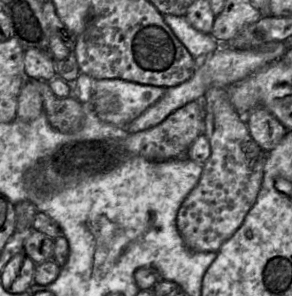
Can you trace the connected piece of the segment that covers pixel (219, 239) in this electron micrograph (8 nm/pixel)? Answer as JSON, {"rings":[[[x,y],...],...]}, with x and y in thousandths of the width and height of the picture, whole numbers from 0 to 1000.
{"rings":[[[716,294],[692,338],[705,372],[699,449],[716,470],[723,520],[695,551],[682,615],[610,713],[606,770],[651,845],[743,851],[825,764],[877,682],[914,514],[860,463],[836,395],[815,389],[788,348],[774,294]]]}

